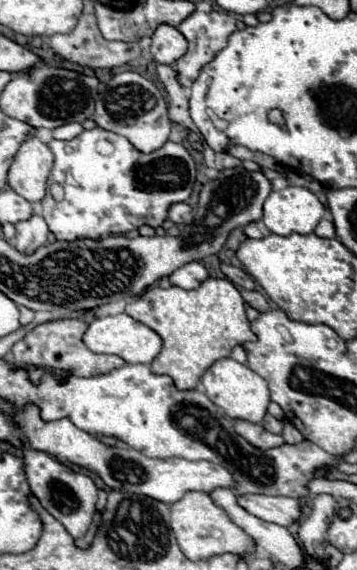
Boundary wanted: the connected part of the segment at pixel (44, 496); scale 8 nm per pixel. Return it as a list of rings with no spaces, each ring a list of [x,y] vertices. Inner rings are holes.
[[[24,450],[22,456],[26,464],[26,480],[32,488],[32,494],[40,500],[40,504],[58,520],[64,524],[64,528],[70,532],[72,538],[80,538],[88,532],[92,524],[92,516],[96,512],[96,500],[98,500],[98,488],[94,480],[82,472],[74,472],[72,468],[56,462],[44,452],[38,450]]]

